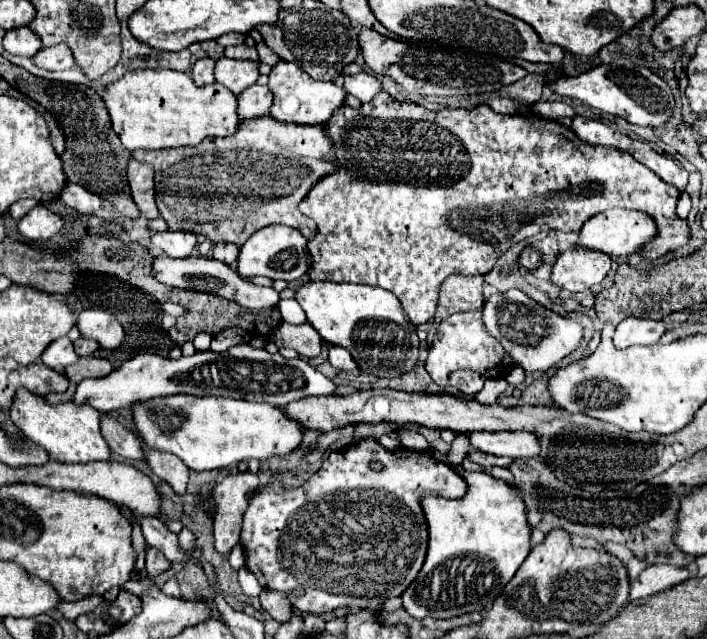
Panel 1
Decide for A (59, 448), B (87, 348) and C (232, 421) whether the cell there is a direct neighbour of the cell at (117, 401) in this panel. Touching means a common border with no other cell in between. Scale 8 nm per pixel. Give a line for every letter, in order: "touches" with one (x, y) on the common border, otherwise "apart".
A: touches (88, 405)
B: apart
C: touches (209, 395)

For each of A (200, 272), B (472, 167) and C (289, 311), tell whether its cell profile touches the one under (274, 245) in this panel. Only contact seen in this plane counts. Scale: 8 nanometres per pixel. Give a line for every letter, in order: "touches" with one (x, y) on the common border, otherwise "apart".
A: touches (238, 274)
B: touches (309, 255)
C: apart

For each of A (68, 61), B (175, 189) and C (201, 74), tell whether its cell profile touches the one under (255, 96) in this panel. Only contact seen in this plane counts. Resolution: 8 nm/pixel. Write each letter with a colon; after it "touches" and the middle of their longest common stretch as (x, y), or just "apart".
A: apart
B: touches (254, 117)
C: apart

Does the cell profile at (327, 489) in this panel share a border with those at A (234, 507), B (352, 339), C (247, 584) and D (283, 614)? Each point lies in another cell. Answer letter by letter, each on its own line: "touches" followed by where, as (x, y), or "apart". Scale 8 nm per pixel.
A: touches (243, 513)
B: apart
C: touches (254, 577)
D: touches (283, 594)

